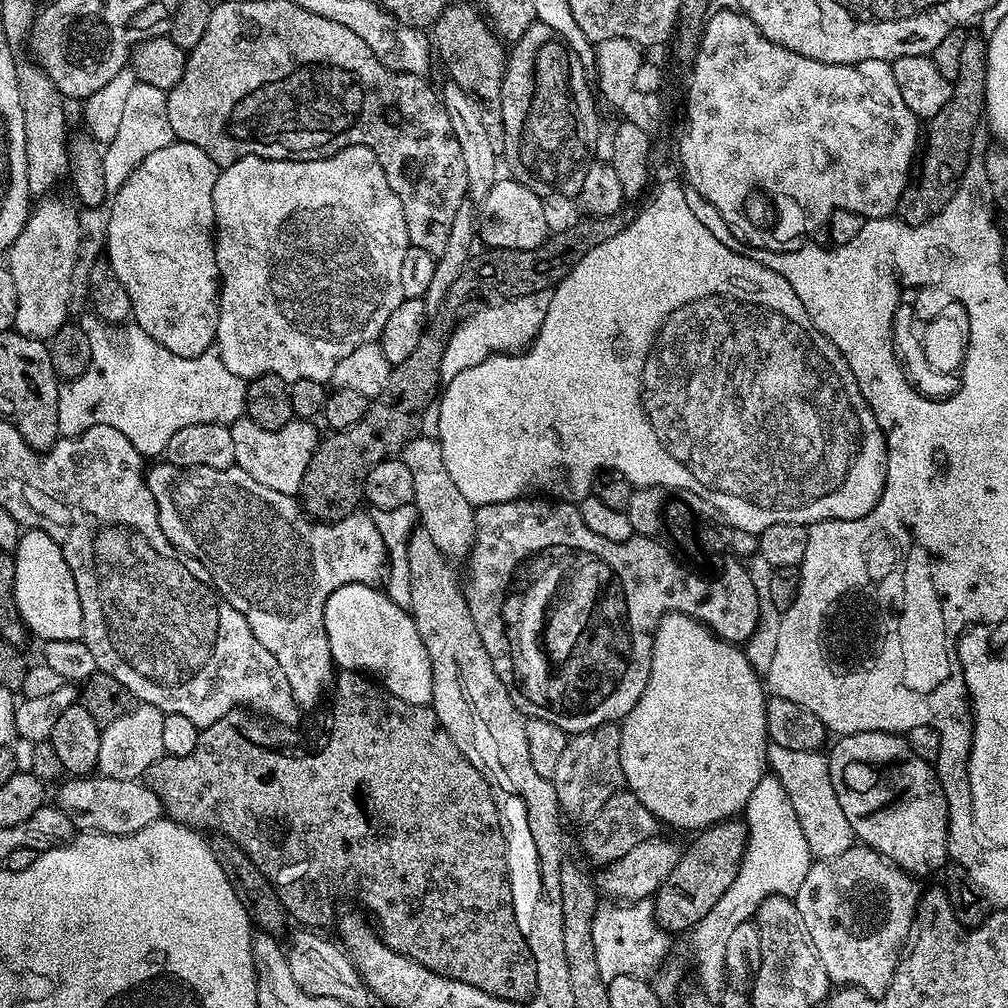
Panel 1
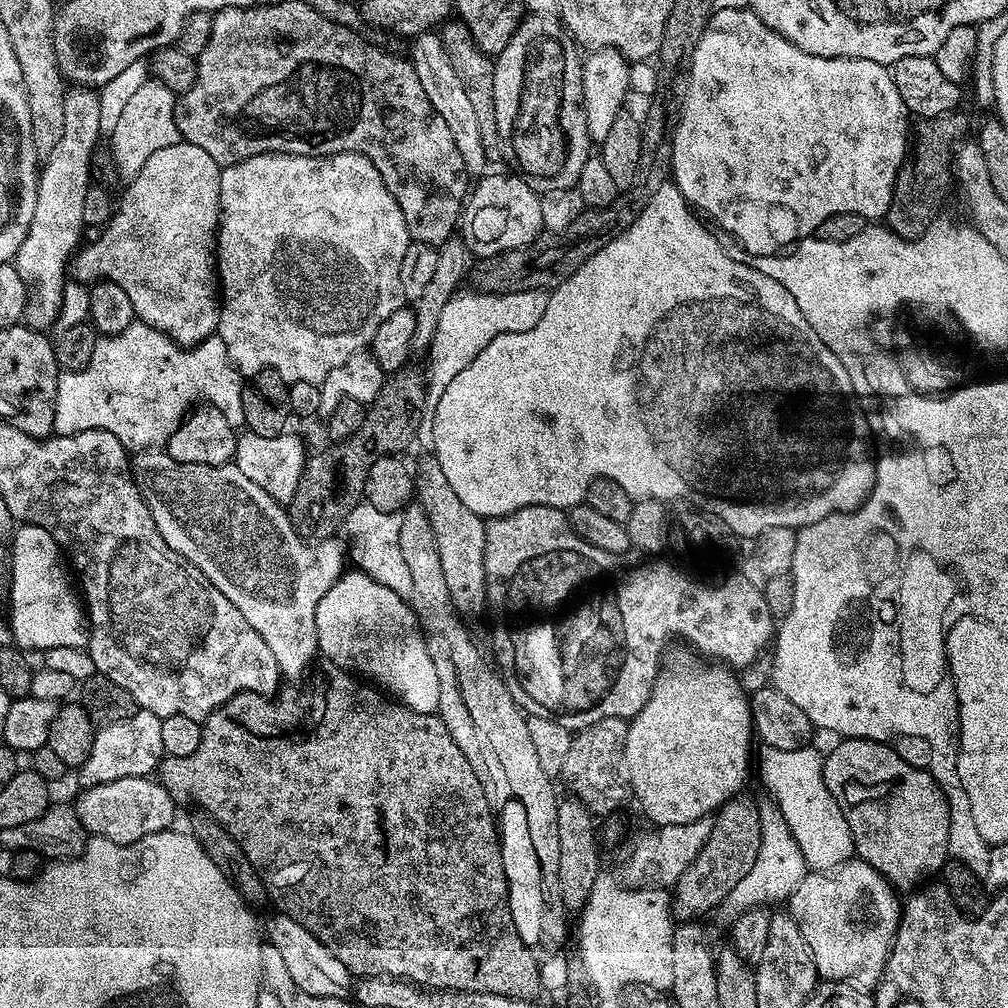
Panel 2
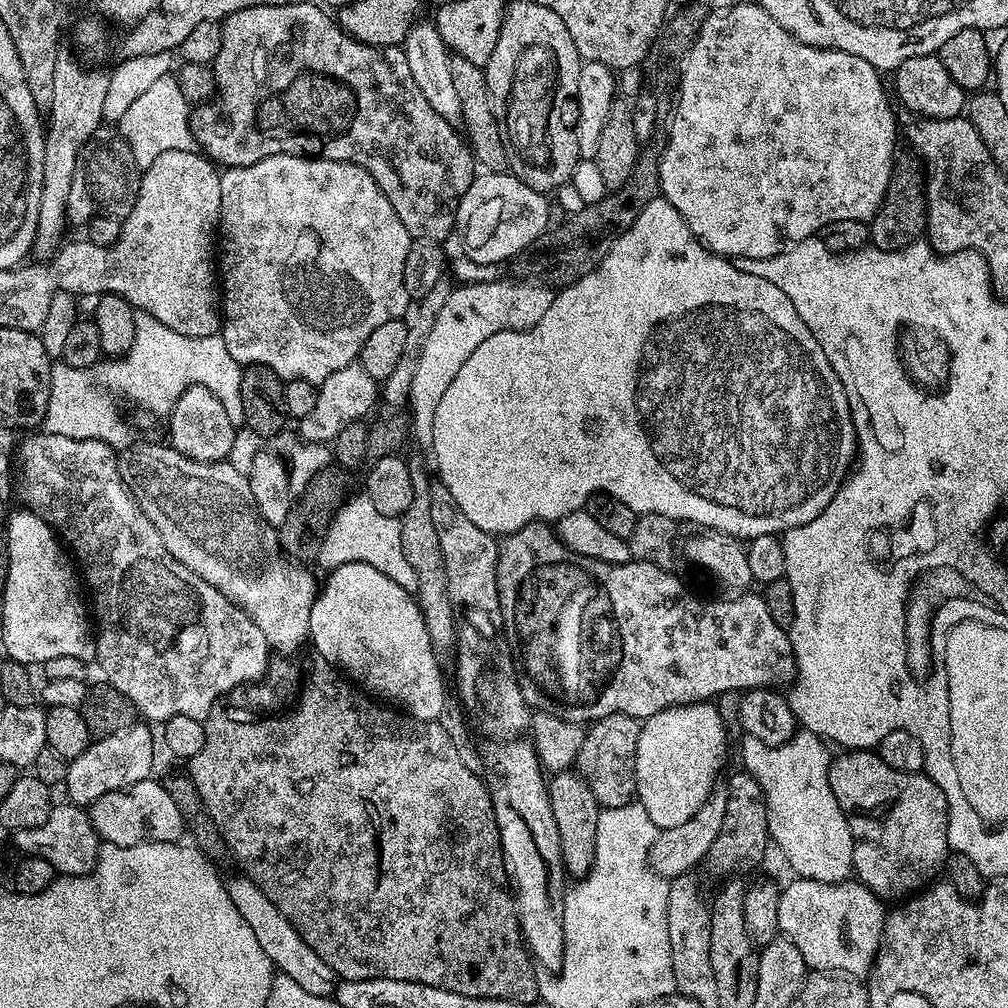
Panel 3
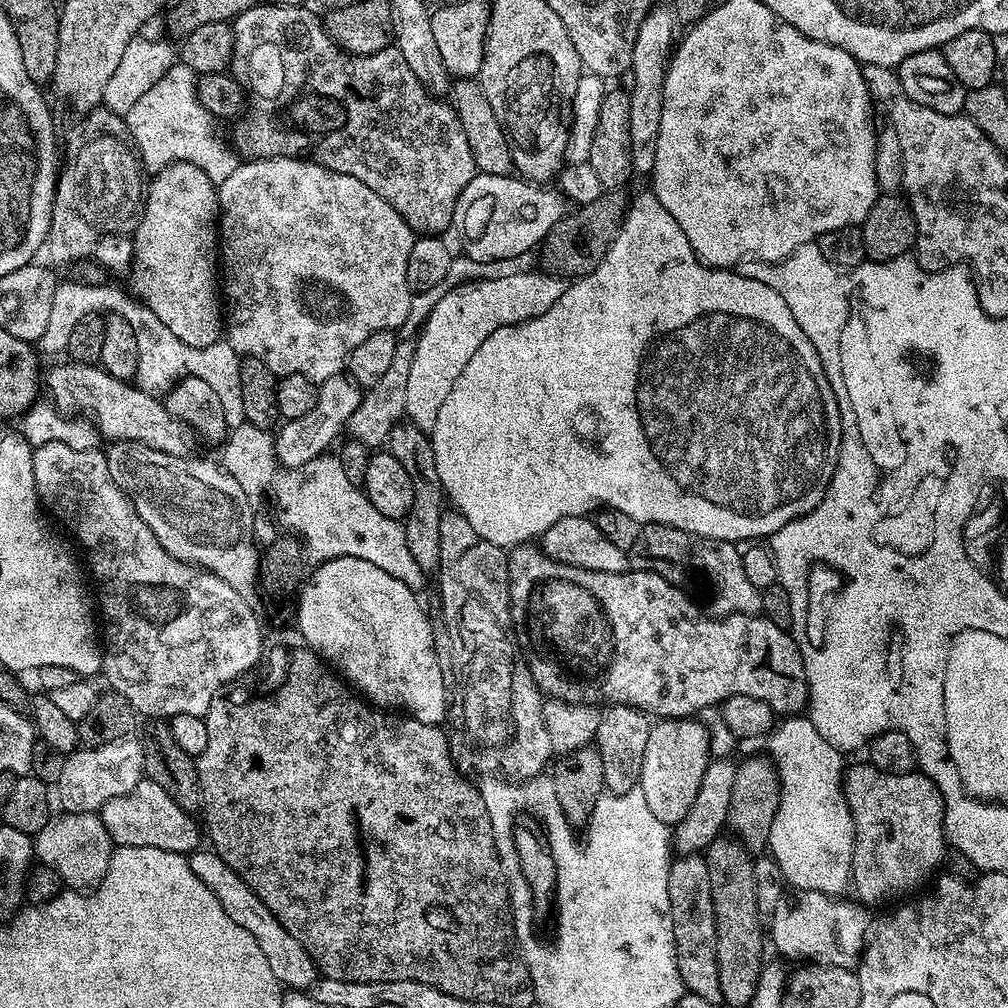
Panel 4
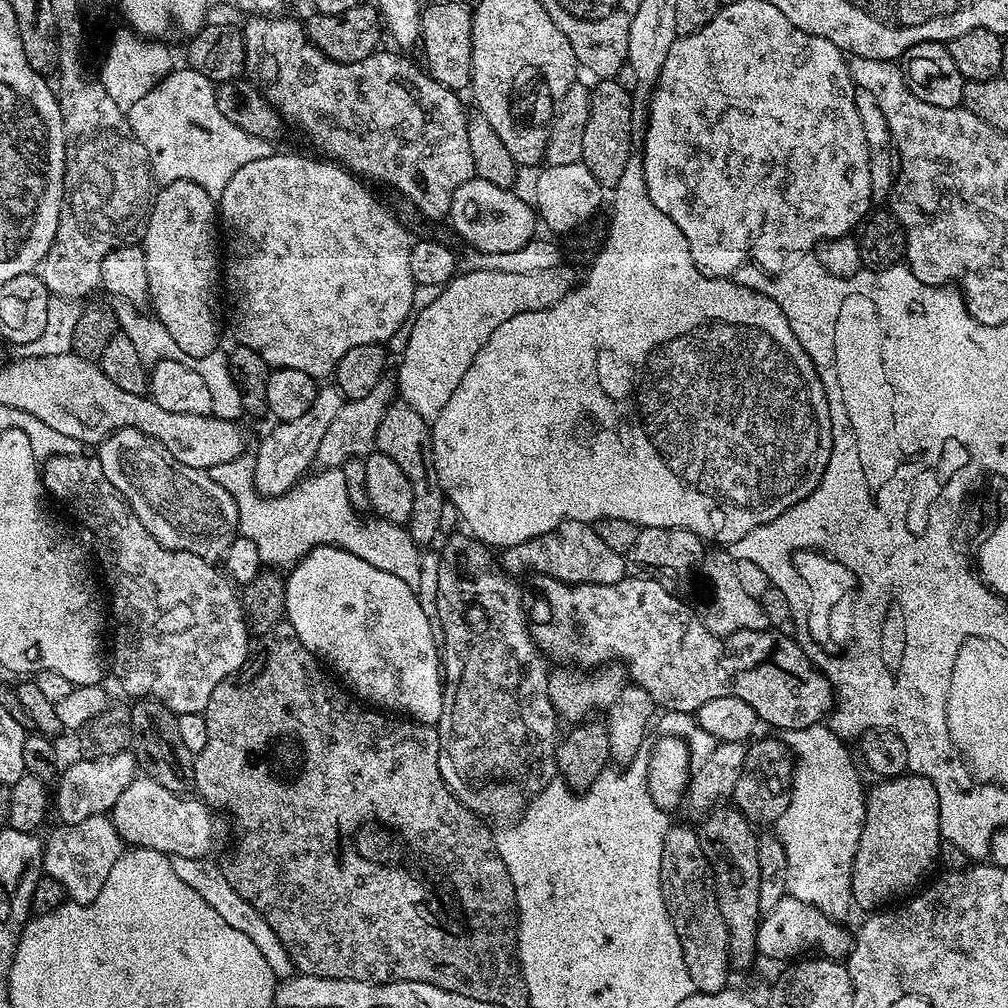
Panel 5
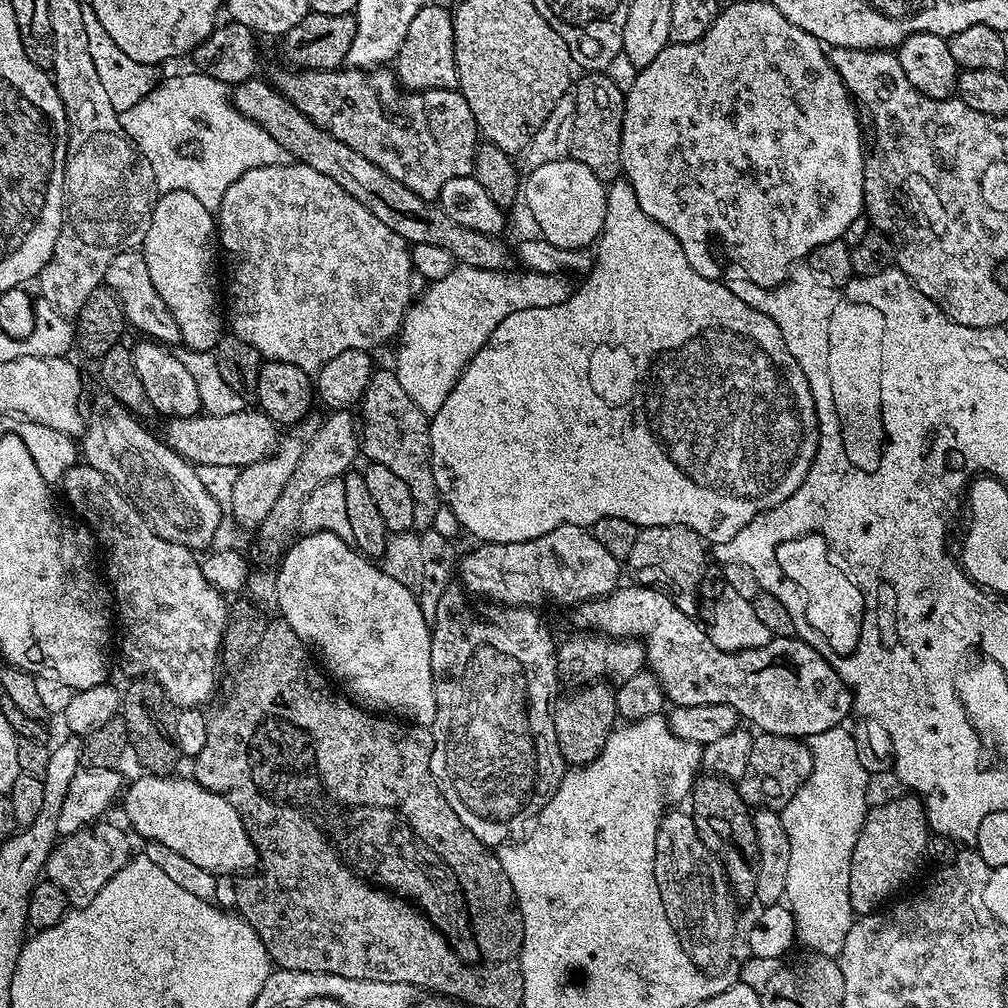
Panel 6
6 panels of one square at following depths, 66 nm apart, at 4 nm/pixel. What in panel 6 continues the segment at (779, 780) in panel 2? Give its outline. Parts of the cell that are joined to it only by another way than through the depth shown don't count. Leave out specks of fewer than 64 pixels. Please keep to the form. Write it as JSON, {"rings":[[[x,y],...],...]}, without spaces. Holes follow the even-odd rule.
{"rings":[[[841,726],[807,737],[812,769],[804,784],[780,812],[790,842],[790,870],[786,873],[787,907],[796,918],[799,943],[821,956],[839,957],[854,913],[850,902],[850,866],[858,834],[870,811],[870,774],[858,762],[852,732]]]}

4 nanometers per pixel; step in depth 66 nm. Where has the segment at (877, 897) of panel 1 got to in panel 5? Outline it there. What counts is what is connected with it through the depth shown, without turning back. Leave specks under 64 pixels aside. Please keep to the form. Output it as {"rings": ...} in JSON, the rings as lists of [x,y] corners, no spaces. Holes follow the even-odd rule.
{"rings":[[[786,895],[782,902],[778,902],[778,906],[774,906],[774,910],[761,915],[756,931],[756,951],[763,959],[765,956],[768,960],[784,960],[783,962],[811,953],[808,952],[811,948],[817,948],[820,951],[817,953],[824,958],[844,958],[852,951],[854,939],[853,933],[847,932],[844,926],[843,923],[822,914],[822,910]]]}

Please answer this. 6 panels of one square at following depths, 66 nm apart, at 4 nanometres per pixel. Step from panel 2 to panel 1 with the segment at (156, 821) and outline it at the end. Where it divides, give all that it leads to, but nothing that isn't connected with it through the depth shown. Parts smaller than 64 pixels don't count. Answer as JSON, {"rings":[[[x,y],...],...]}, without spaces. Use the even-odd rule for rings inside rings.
{"rings":[[[93,774],[83,778],[65,779],[60,786],[55,803],[71,818],[77,829],[86,832],[129,836],[142,830],[142,826],[150,826],[150,822],[161,819],[162,816],[158,794],[154,794],[154,790],[150,790],[147,783],[140,780],[119,780]]]}

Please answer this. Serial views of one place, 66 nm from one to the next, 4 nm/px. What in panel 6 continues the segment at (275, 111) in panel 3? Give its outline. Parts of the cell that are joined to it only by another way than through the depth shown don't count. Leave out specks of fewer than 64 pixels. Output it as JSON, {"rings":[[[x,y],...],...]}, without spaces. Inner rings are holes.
{"rings":[[[381,66],[375,70],[345,67],[343,70],[321,72],[319,70],[288,70],[280,72],[274,79],[275,87],[310,122],[326,130],[338,142],[358,150],[362,158],[370,158],[374,166],[386,170],[390,178],[398,178],[402,186],[414,190],[423,200],[432,202],[440,195],[446,182],[452,178],[473,175],[476,167],[478,129],[474,114],[459,90],[435,88],[425,92],[405,90],[396,78],[395,71]]]}

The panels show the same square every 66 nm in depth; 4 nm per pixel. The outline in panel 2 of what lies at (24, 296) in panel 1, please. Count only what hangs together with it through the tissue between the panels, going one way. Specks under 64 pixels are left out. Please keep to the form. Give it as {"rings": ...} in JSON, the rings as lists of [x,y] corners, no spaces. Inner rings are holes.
{"rings":[[[69,87],[64,93],[62,138],[58,138],[58,146],[50,150],[39,169],[34,218],[30,218],[30,230],[26,230],[26,238],[22,238],[22,246],[18,246],[14,257],[16,270],[27,284],[27,304],[22,319],[27,327],[48,330],[59,318],[66,265],[81,247],[80,235],[86,231],[84,199],[90,187],[88,175],[92,172],[92,151],[100,139],[99,95],[91,88]]]}

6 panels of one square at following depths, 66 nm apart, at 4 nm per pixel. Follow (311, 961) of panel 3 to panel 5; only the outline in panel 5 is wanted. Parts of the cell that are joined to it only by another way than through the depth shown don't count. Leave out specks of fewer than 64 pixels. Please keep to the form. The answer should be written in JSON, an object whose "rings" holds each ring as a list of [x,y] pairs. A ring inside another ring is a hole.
{"rings":[[[173,856],[171,861],[174,874],[178,874],[178,878],[182,878],[182,882],[186,882],[186,886],[190,886],[190,890],[194,890],[194,894],[198,894],[209,906],[218,910],[218,914],[222,918],[226,918],[226,922],[230,926],[234,926],[234,930],[242,930],[242,934],[246,934],[246,938],[250,938],[254,942],[254,946],[258,946],[262,958],[266,958],[266,966],[270,966],[277,981],[286,980],[293,975],[292,959],[286,946],[282,946],[282,942],[278,938],[278,934],[274,934],[270,922],[266,922],[266,918],[262,918],[262,914],[258,914],[258,910],[254,910],[254,906],[250,906],[250,902],[246,902],[242,898],[242,894],[238,894],[238,890],[234,890],[234,886],[226,878],[224,869],[219,863],[216,865],[212,858],[199,860],[181,856]]]}

